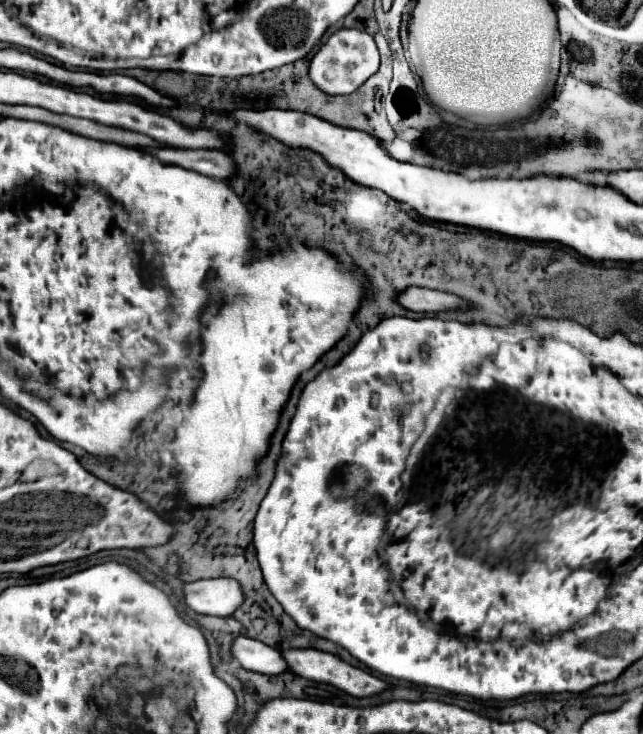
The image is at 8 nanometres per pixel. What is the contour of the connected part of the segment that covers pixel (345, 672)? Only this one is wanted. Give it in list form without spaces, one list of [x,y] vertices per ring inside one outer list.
[[[286,649],[286,651],[282,651],[282,655],[284,655],[286,663],[288,663],[290,673],[294,673],[298,677],[304,677],[304,679],[310,679],[310,681],[334,685],[336,689],[346,691],[348,695],[354,695],[354,697],[376,695],[376,693],[380,693],[380,691],[384,691],[388,687],[382,679],[370,675],[364,669],[352,667],[350,663],[344,663],[340,657],[336,657],[332,653],[324,653],[324,651],[318,651],[318,649]]]

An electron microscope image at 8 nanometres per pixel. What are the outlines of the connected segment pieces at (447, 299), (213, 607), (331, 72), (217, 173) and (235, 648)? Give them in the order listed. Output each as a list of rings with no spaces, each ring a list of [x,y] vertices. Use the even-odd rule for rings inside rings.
[[[410,287],[402,297],[398,297],[398,305],[402,305],[408,311],[426,311],[426,313],[440,313],[454,307],[464,307],[466,301],[458,299],[456,295],[422,289],[422,287]]]
[[[202,579],[184,585],[186,605],[200,615],[230,617],[244,601],[238,581],[222,579]]]
[[[338,29],[324,43],[318,45],[318,51],[308,65],[308,77],[320,91],[328,95],[348,95],[356,91],[368,77],[372,77],[378,71],[378,65],[380,55],[370,33],[360,29]],[[352,63],[362,63],[362,67]]]
[[[140,147],[140,151],[160,159],[162,163],[186,167],[186,169],[192,169],[216,179],[228,179],[236,173],[234,161],[222,151],[180,149],[180,147]]]
[[[238,635],[232,641],[232,657],[248,671],[266,675],[278,675],[286,671],[286,663],[278,649],[268,647],[262,641],[254,641],[244,635]]]

